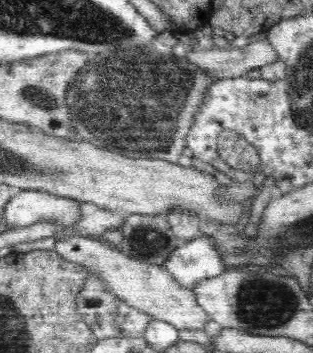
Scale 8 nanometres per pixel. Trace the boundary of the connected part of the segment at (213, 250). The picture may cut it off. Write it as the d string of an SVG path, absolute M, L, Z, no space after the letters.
M203 234L192 241L180 242L162 266L178 283L189 289L202 280L223 274L227 269L214 239Z

